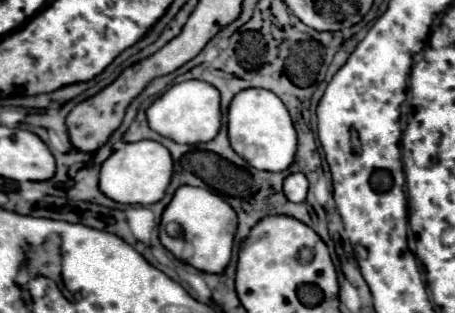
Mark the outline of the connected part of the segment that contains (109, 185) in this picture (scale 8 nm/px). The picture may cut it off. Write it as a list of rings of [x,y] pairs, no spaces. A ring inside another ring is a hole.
[[[141,140],[141,142],[125,144],[103,162],[99,188],[107,198],[119,204],[147,206],[159,202],[165,196],[165,190],[171,182],[171,174],[173,174],[173,158],[169,150],[155,140]]]

